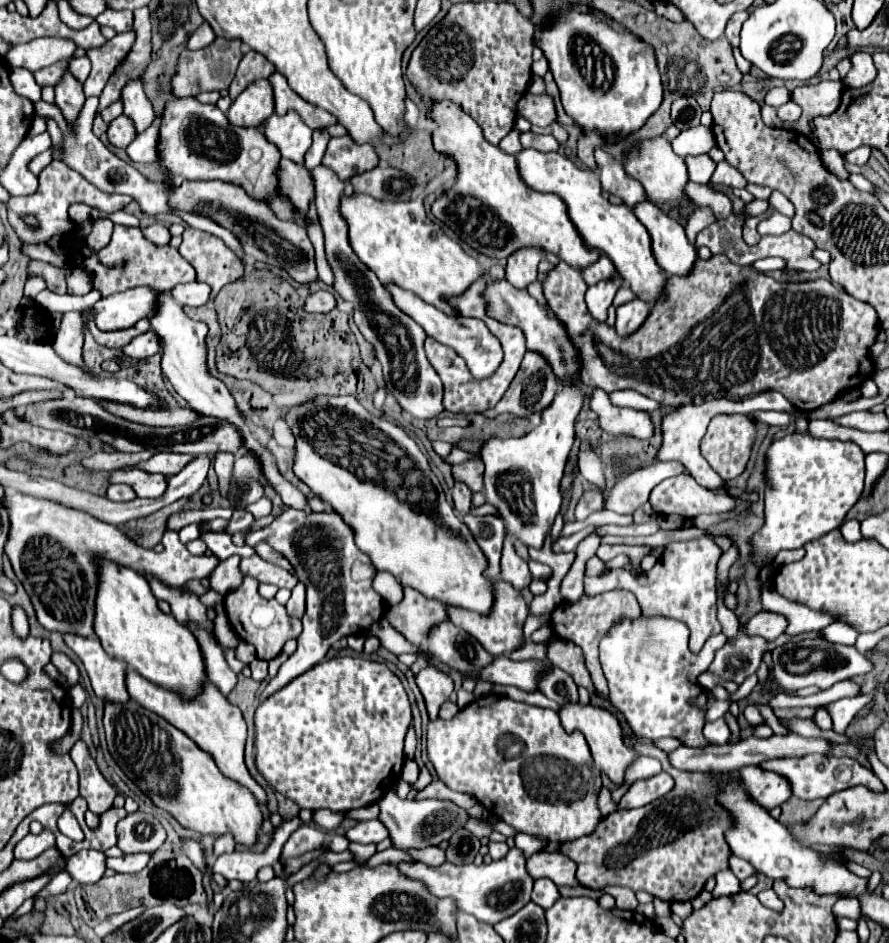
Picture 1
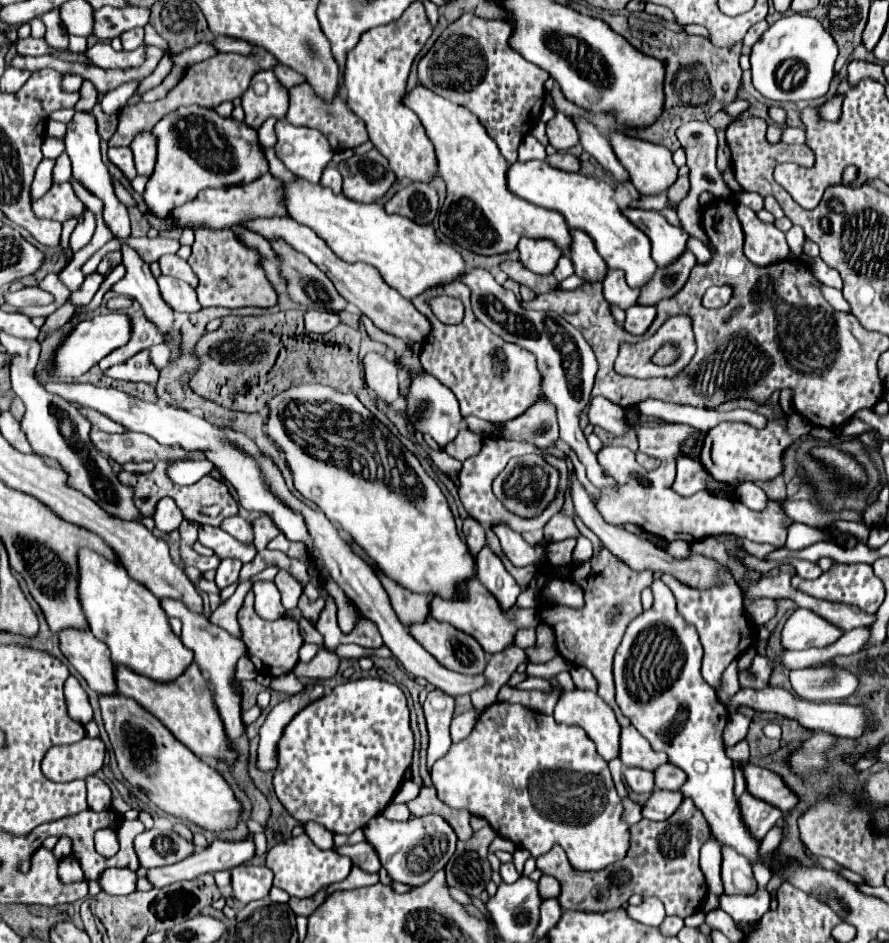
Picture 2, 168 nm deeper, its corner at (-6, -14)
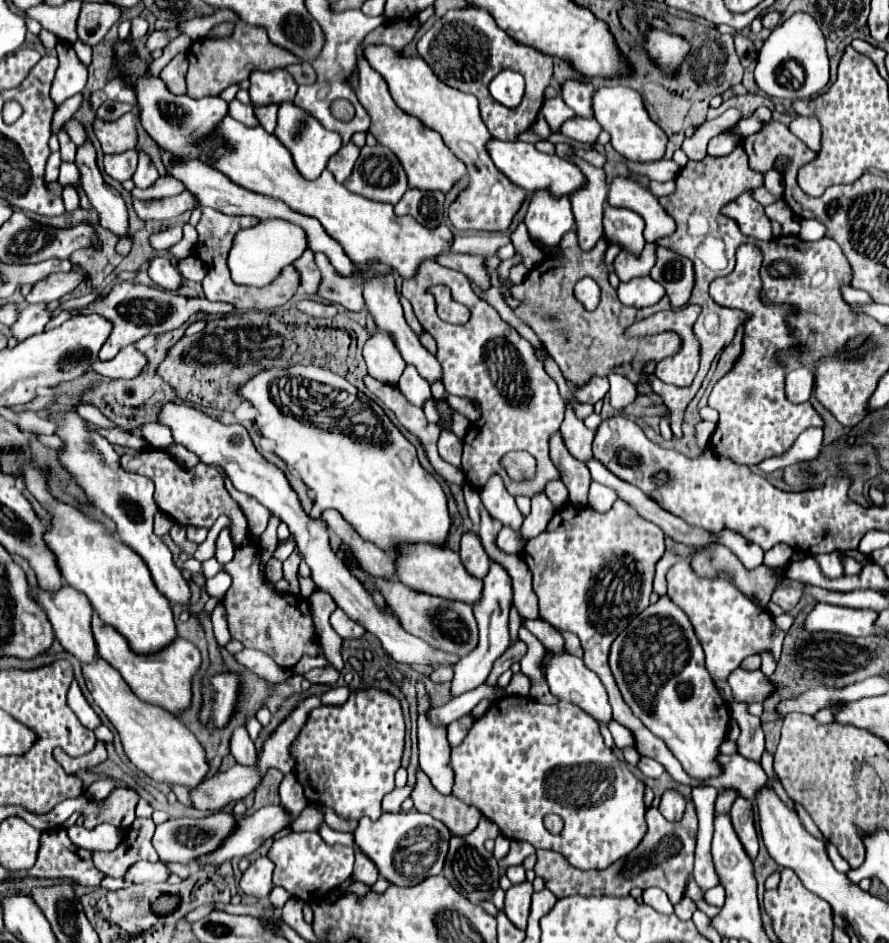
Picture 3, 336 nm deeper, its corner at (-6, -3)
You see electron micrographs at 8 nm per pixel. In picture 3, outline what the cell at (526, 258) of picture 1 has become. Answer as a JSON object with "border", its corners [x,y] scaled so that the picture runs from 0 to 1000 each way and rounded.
{"border":[[[614,203],[601,205],[589,236],[594,241],[596,251],[605,256],[605,260],[628,262],[634,247],[639,247],[646,239],[641,213],[637,209],[623,211]]]}

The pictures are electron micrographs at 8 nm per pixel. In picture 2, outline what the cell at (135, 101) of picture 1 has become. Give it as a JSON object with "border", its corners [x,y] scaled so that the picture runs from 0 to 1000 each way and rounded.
{"border":[[[164,140],[162,144],[151,146],[151,153],[146,155],[148,163],[151,163],[151,174],[157,187],[166,187],[173,182],[173,174],[175,174],[175,153],[173,153],[173,144],[169,140]]]}

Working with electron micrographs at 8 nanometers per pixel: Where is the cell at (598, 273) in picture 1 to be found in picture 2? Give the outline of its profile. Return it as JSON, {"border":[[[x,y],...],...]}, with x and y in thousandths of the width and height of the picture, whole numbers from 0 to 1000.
{"border":[[[641,244],[643,248],[643,259],[641,259],[641,274],[646,278],[648,291],[655,293],[659,299],[668,297],[679,297],[679,291],[684,288],[682,278],[677,271],[673,271],[668,263],[668,255],[659,250],[655,244]]]}

